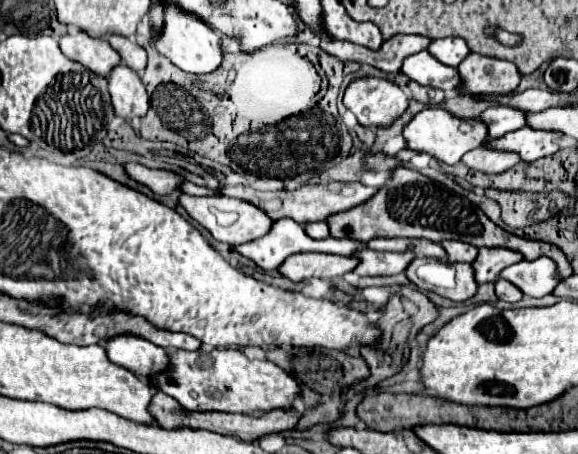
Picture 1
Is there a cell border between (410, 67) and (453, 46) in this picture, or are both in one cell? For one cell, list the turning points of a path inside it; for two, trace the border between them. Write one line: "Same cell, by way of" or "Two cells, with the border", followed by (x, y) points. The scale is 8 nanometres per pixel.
Two cells, with the border (427, 50), (427, 54), (433, 55), (434, 59), (437, 59), (440, 63), (443, 63), (448, 67), (457, 68)

